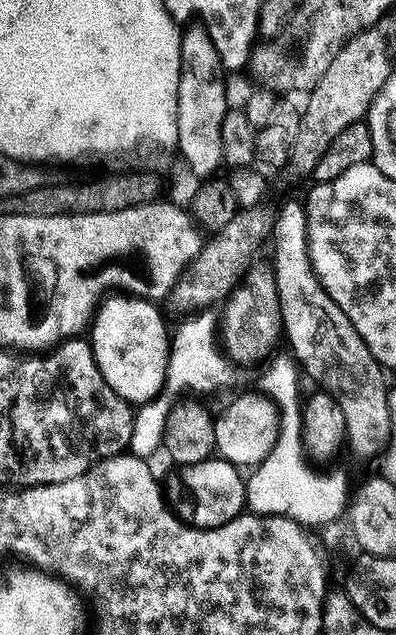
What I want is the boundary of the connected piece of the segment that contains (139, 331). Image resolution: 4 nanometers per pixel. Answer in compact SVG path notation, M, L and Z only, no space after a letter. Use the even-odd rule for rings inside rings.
M132 296L108 297L96 313L91 324L93 338L91 345L103 380L111 384L111 388L130 404L144 404L153 401L165 390L165 379L169 372L169 355L171 353L171 334L165 331L165 322L156 310L152 301Z

